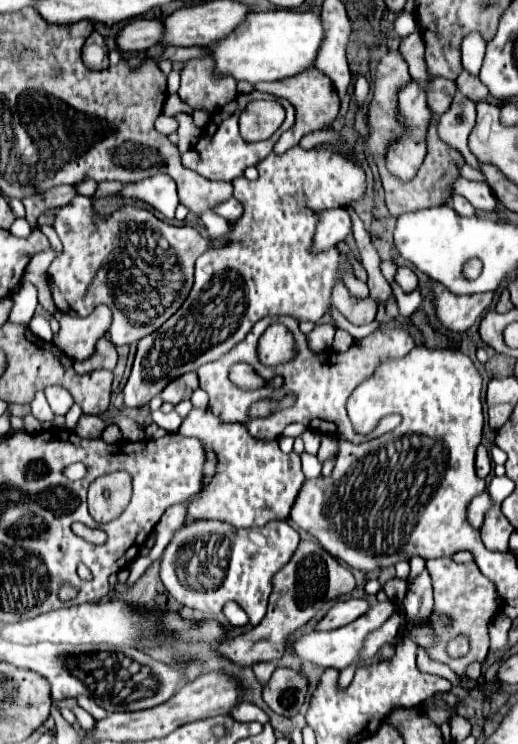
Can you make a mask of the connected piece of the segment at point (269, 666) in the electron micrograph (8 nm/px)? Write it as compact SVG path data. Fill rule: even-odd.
M262 662L253 665L252 669L260 683L265 685L271 678L272 673L276 669L276 666L273 663Z

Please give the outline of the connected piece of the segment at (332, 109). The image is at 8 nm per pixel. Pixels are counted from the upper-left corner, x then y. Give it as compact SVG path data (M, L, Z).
M312 68L312 72L304 72L304 76L296 76L292 80L278 80L278 82L260 82L256 84L256 90L264 90L268 94L274 94L274 96L280 96L284 100L288 100L294 110L296 110L296 122L294 126L284 132L280 136L280 140L276 142L276 152L278 154L284 154L286 150L290 150L292 146L296 146L300 142L300 138L304 134L310 134L310 132L316 132L316 130L324 130L330 126L330 122L334 122L334 118L338 116L338 108L340 108L340 98L330 82L330 78L321 72L317 68Z

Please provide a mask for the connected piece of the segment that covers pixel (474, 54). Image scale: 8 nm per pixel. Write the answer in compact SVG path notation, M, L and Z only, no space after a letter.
M470 32L464 40L462 40L462 66L478 76L480 72L480 66L482 66L482 58L484 58L484 52L486 52L486 42L484 38L480 36L480 32Z

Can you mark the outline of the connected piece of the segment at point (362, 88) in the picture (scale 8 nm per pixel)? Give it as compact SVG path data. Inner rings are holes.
M358 76L356 84L354 84L354 100L356 100L356 106L358 106L358 108L362 108L362 104L364 104L368 92L370 92L368 80L366 80L364 76Z

